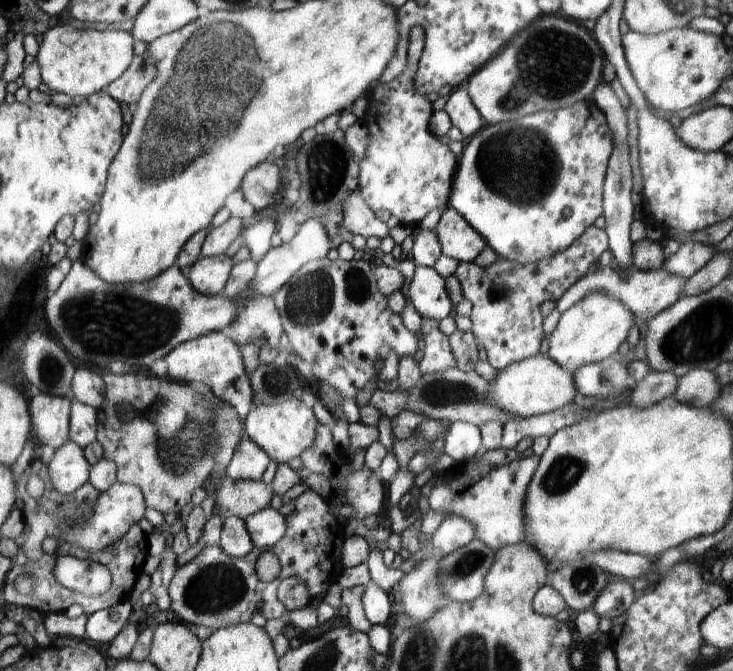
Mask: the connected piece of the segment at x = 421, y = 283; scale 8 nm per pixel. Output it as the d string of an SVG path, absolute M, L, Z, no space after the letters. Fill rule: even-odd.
M416 262L414 266L414 276L406 294L421 317L440 322L454 310L445 288L445 279L432 267L420 266Z

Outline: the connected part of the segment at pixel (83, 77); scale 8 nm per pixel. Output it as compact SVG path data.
M54 26L39 46L36 62L40 66L42 82L51 92L64 93L75 99L90 97L102 91L116 78L121 78L134 60L135 36L124 30L77 30L72 26Z

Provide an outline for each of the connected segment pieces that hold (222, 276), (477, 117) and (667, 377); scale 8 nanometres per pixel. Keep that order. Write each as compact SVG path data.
M226 254L212 257L200 257L192 266L188 280L192 287L203 294L221 294L230 281L232 262Z
M465 87L452 90L444 108L448 112L451 124L460 130L466 141L475 137L486 126L483 116L475 108Z
M650 370L644 380L637 382L636 387L629 391L629 394L631 395L630 402L626 403L621 401L621 404L634 404L637 408L646 409L652 407L662 399L675 396L678 379L679 378L670 371L661 373Z

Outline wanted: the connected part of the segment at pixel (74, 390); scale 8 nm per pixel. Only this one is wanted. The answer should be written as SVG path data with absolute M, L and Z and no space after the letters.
M86 365L78 367L72 377L71 394L79 403L96 408L103 405L105 384L100 374L91 372Z

